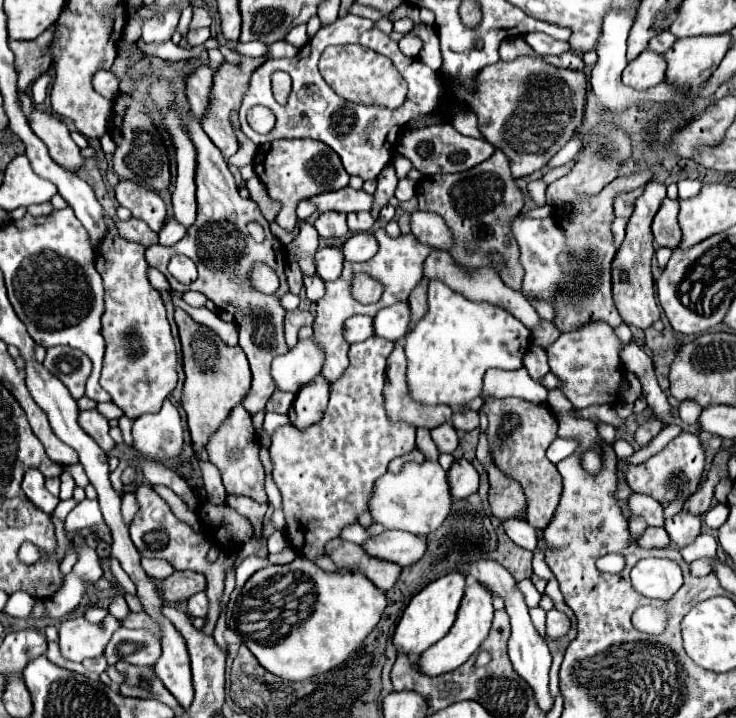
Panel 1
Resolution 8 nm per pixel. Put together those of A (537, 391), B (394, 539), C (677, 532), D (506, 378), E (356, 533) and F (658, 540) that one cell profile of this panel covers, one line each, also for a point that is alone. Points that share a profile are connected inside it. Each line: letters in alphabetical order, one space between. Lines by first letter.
A D
B
C
E
F

